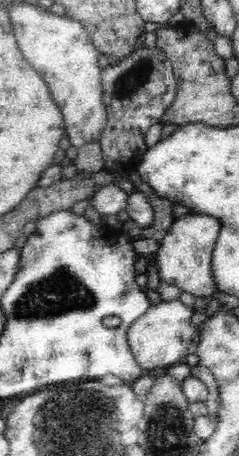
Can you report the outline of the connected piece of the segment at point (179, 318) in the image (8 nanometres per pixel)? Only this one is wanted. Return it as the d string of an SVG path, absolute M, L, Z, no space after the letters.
M179 298L165 299L161 304L151 305L127 330L130 349L144 372L156 368L165 368L179 363L187 344L193 342L193 326L191 326L193 308L185 306Z

